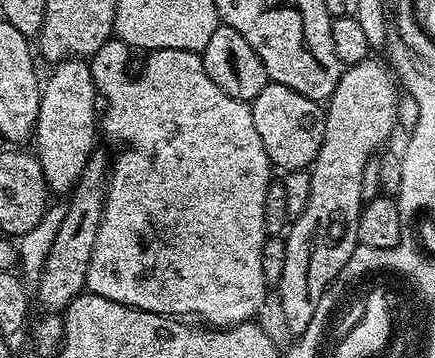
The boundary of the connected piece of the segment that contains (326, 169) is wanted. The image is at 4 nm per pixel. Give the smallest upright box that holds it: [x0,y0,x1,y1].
[275,58,399,338]

